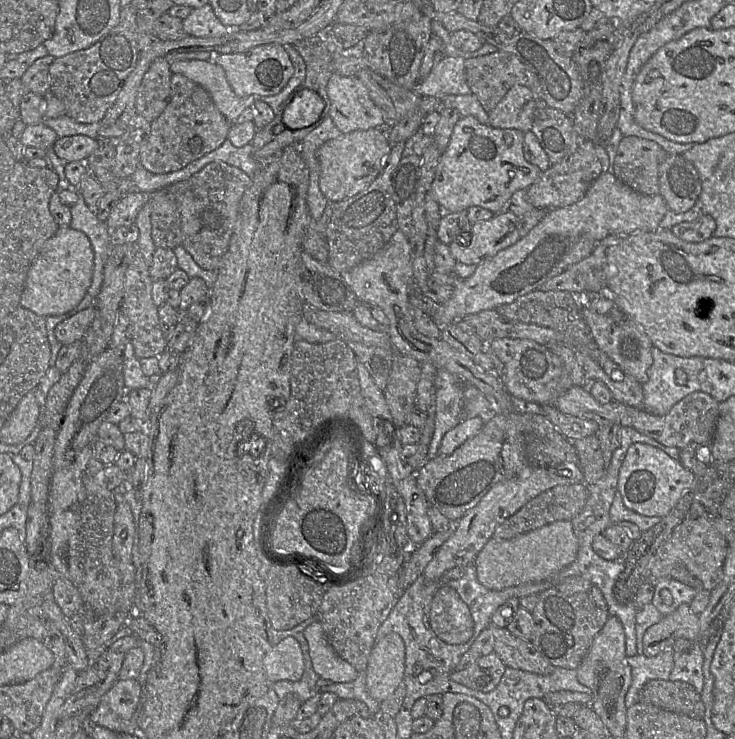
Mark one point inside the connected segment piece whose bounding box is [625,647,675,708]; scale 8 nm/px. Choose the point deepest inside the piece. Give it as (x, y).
(643, 669)

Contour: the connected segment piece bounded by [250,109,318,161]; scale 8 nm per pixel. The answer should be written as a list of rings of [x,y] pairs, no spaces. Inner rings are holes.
[[[283,109],[276,110],[277,115],[274,119],[268,125],[256,131],[250,143],[253,147],[255,161],[265,160],[285,147],[298,146],[306,135],[318,125],[317,121],[301,129],[288,128],[283,122],[282,111]]]

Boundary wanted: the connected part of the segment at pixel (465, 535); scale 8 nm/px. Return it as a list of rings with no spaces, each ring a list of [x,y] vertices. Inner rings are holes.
[[[564,462],[560,466],[527,465],[516,477],[495,484],[478,502],[455,524],[452,535],[427,564],[423,575],[428,580],[439,579],[444,572],[456,566],[474,564],[477,554],[493,536],[496,527],[515,514],[528,501],[557,485],[576,484],[584,481],[584,474],[578,463]]]

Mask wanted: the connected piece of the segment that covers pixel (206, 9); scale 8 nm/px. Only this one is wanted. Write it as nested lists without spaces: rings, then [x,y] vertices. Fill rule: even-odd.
[[[210,3],[193,8],[189,16],[183,19],[183,29],[187,35],[195,37],[219,37],[229,31]]]

